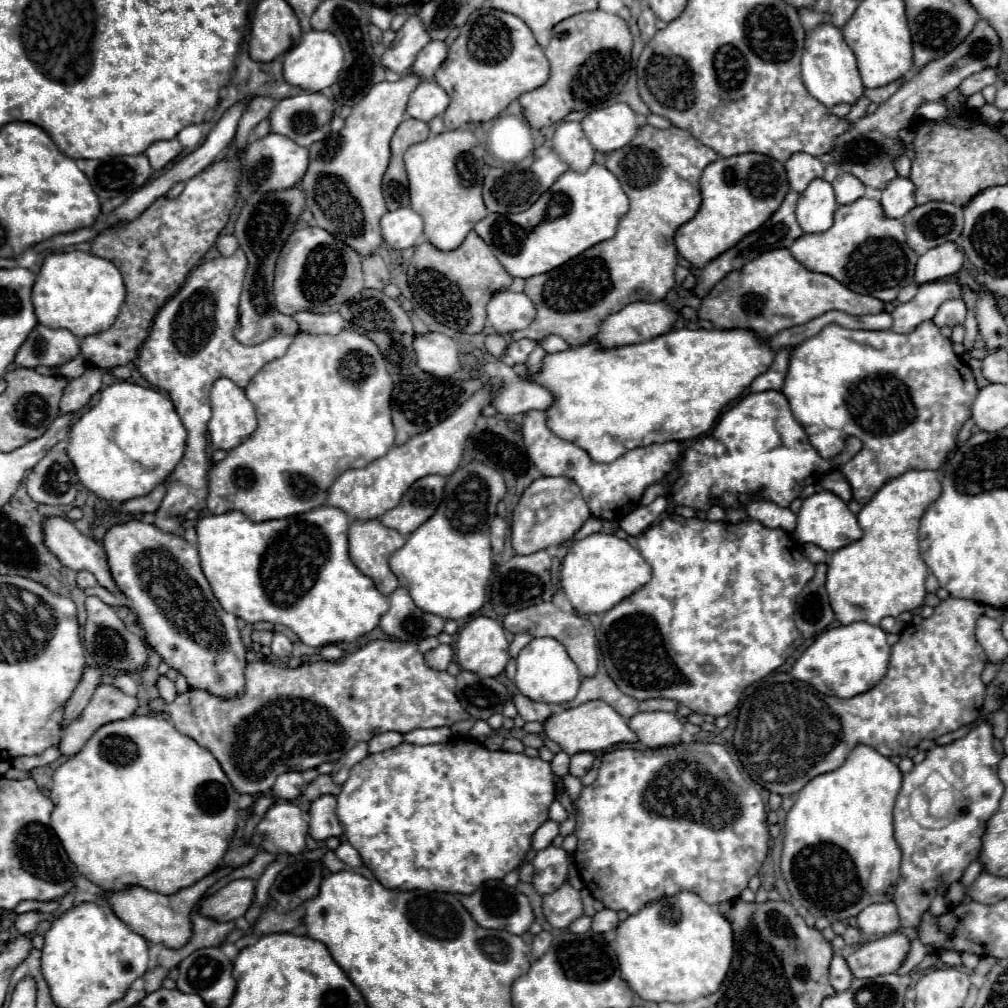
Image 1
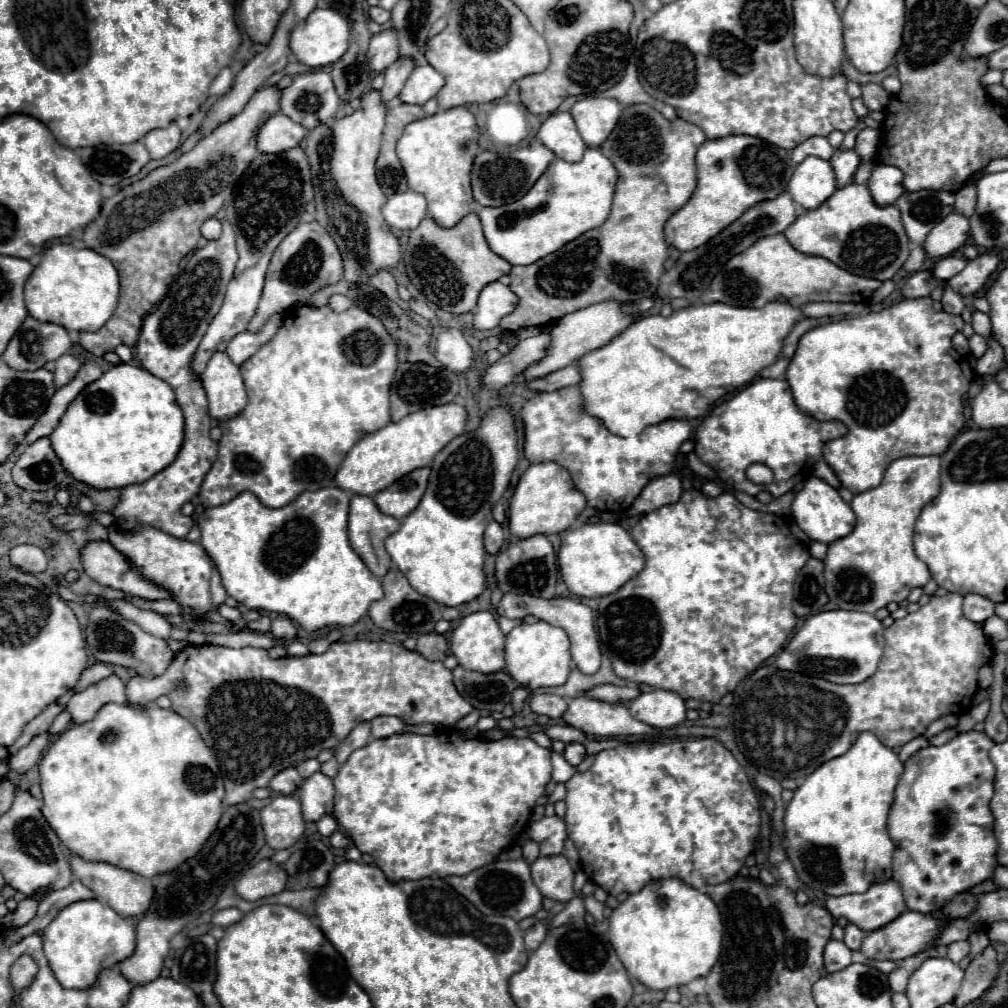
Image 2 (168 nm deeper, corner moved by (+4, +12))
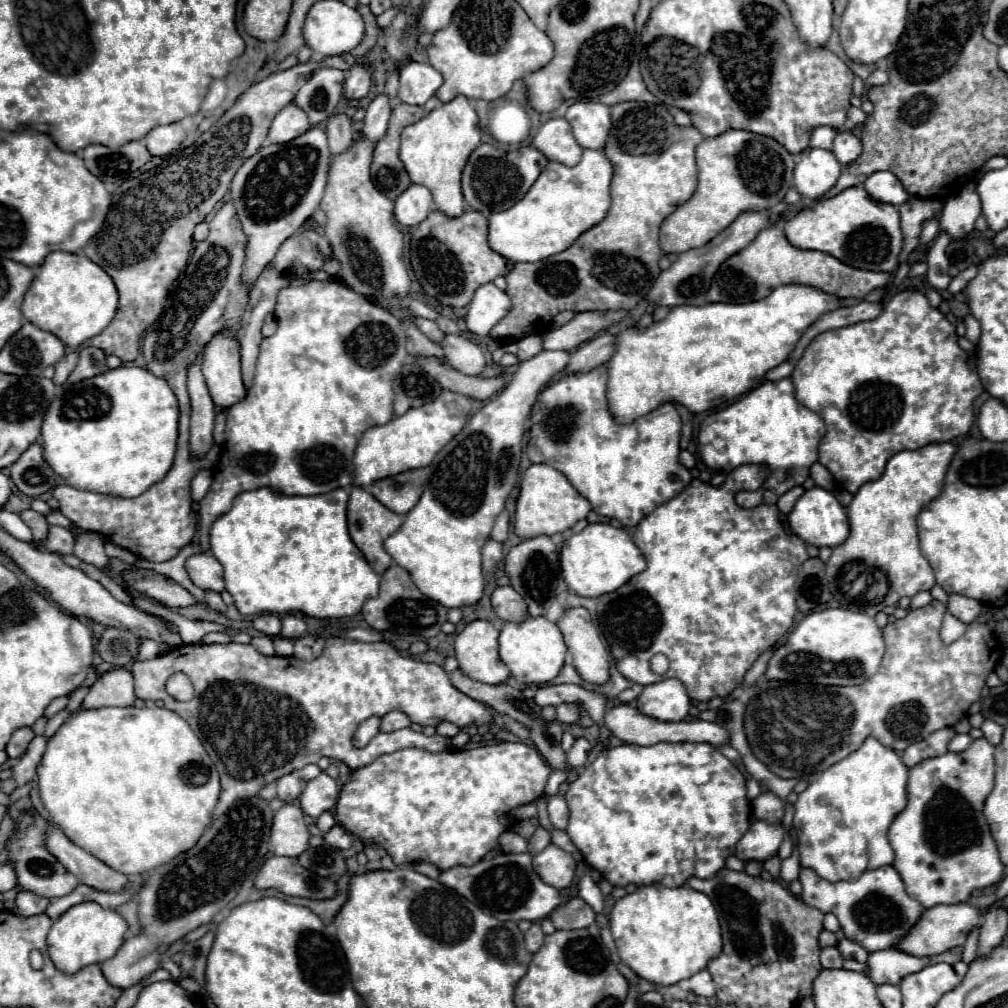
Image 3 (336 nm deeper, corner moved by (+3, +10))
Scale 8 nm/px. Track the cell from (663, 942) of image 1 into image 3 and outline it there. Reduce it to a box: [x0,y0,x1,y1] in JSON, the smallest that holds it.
[609,885,721,985]

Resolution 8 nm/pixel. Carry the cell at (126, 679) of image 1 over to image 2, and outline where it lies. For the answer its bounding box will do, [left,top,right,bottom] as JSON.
[76,663,114,691]

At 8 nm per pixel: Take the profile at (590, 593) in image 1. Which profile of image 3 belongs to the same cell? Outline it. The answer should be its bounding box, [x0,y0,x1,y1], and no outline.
[561,523,645,597]

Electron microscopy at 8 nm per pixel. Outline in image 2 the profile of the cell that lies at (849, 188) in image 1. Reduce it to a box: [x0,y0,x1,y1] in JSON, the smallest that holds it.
[830,151,860,187]

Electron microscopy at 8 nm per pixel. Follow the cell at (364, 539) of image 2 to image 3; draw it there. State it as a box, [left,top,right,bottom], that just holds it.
[347,487,403,573]

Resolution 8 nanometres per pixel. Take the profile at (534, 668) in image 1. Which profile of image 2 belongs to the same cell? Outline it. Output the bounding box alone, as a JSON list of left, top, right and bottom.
[506,621,570,691]

